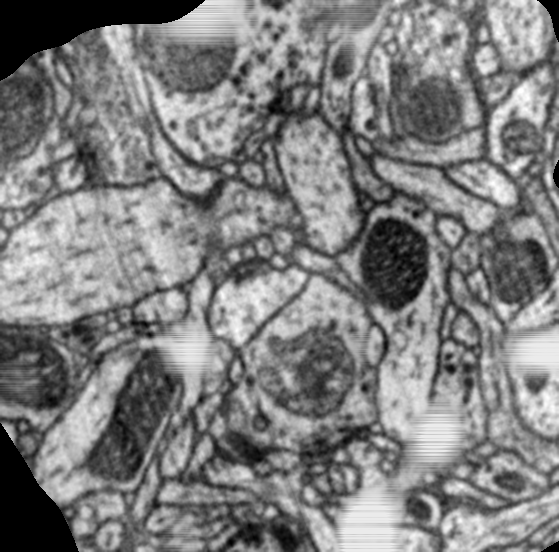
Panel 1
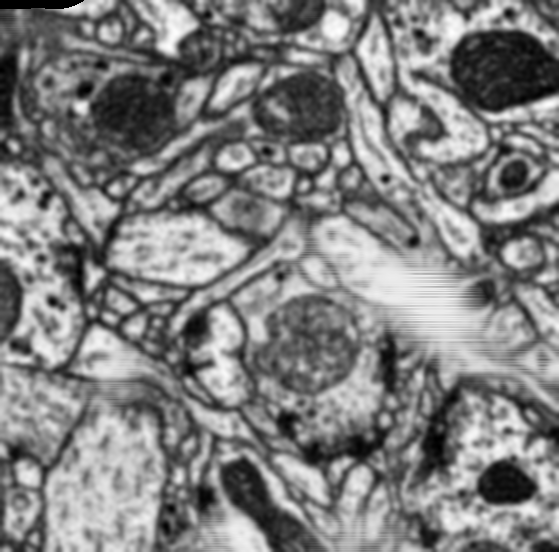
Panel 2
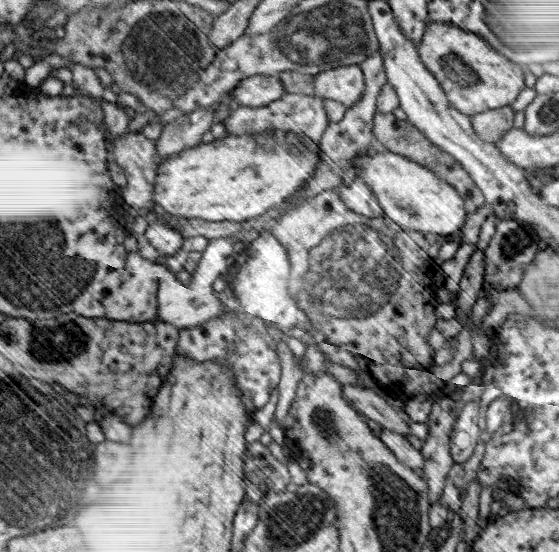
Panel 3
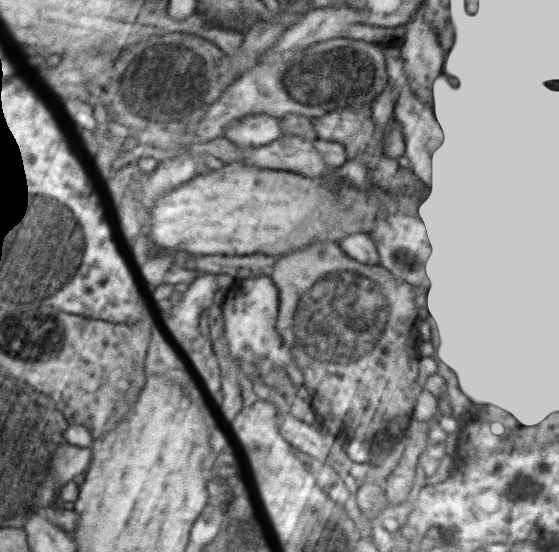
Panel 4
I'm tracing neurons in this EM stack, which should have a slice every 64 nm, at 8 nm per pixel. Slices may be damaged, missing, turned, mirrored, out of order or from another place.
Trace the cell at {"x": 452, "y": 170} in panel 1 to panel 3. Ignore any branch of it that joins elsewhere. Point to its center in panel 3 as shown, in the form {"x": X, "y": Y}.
{"x": 276, "y": 3}

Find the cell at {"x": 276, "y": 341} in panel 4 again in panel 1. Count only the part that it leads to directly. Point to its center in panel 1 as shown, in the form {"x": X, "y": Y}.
{"x": 253, "y": 292}

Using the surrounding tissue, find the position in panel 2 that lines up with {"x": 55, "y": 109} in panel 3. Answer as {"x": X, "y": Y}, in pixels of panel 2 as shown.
{"x": 20, "y": 165}

